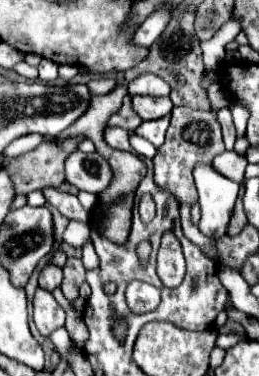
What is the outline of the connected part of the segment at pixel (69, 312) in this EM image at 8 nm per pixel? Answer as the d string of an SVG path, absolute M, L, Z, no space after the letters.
M56 289L52 295L58 299L58 303L62 305L62 309L66 311L66 331L68 331L70 339L72 339L72 341L76 343L76 347L82 351L82 349L84 349L84 343L88 341L88 329L86 329L86 323L84 323L82 315L78 315L78 313L74 311L74 307L70 305L70 301L62 295L62 289Z

